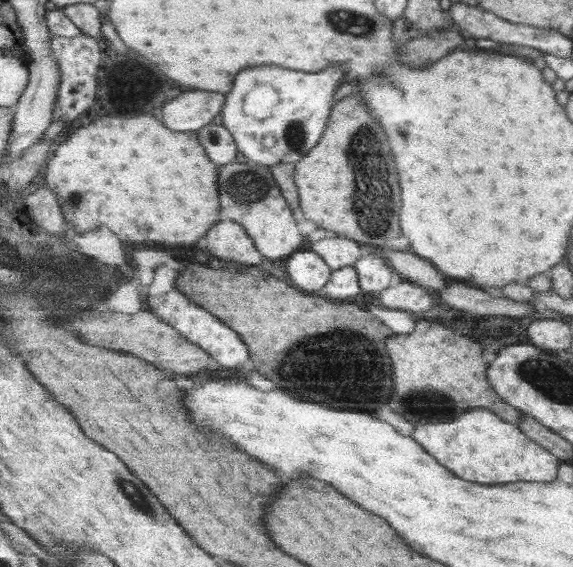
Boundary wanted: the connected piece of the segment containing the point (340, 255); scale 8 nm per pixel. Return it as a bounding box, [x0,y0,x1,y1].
[310,236,367,271]

